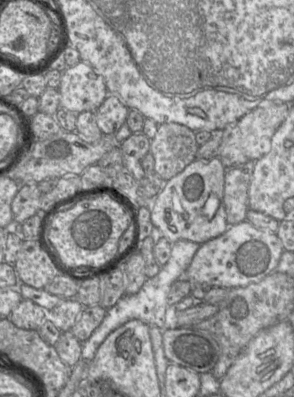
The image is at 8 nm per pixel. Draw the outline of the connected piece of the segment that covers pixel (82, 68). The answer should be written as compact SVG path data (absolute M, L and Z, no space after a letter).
M82 60L62 72L57 89L60 94L59 108L75 114L95 112L108 95L103 78Z

